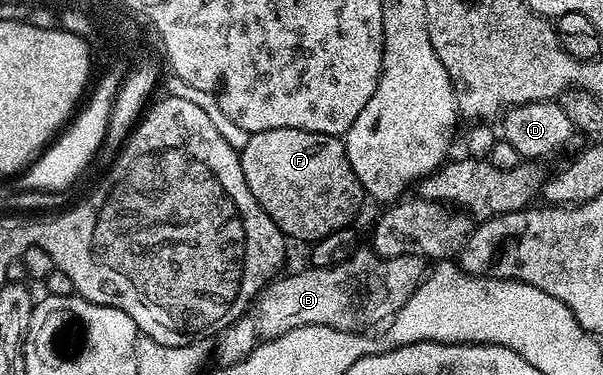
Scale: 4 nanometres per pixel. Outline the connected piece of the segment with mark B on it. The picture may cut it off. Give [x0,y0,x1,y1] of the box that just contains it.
[256,247,423,339]

